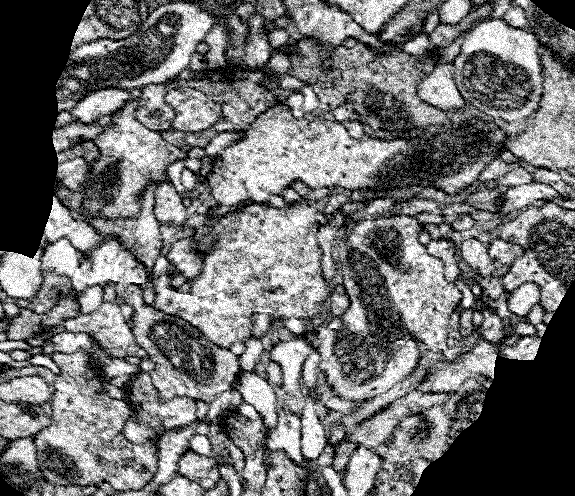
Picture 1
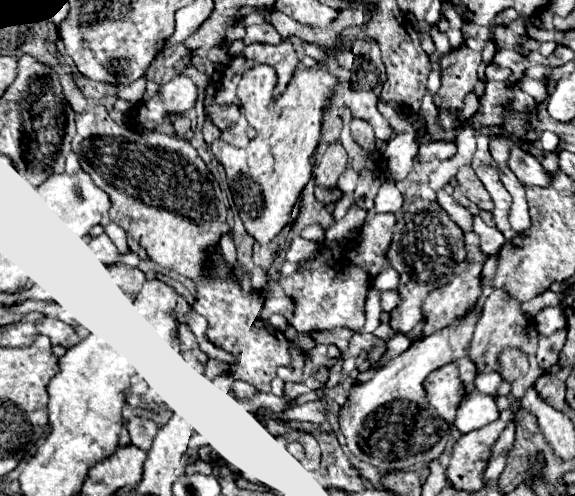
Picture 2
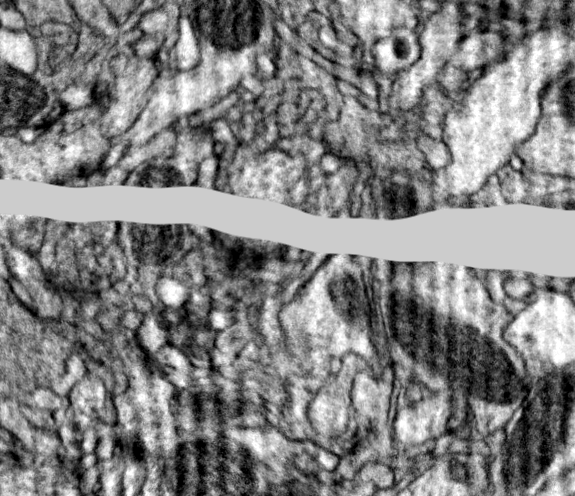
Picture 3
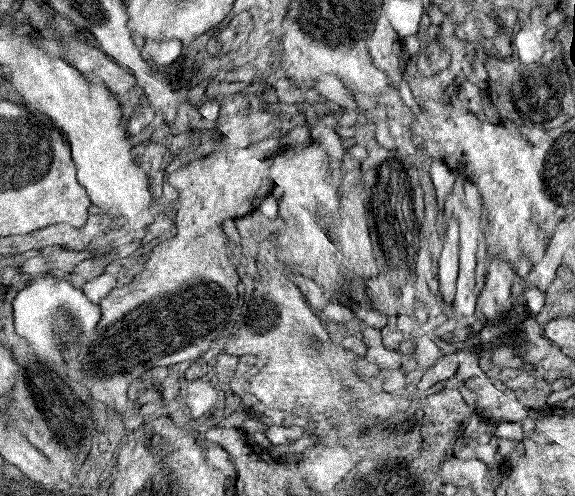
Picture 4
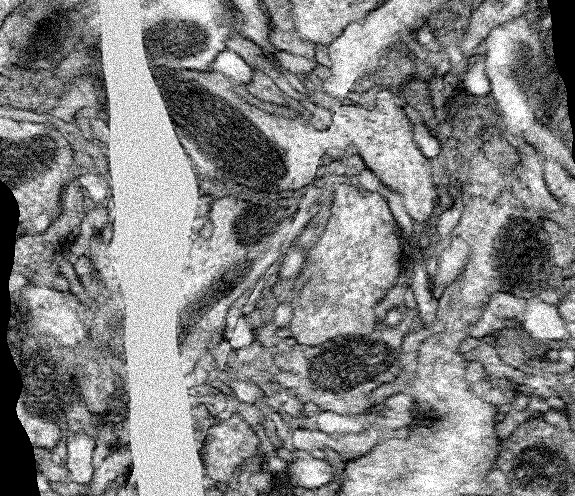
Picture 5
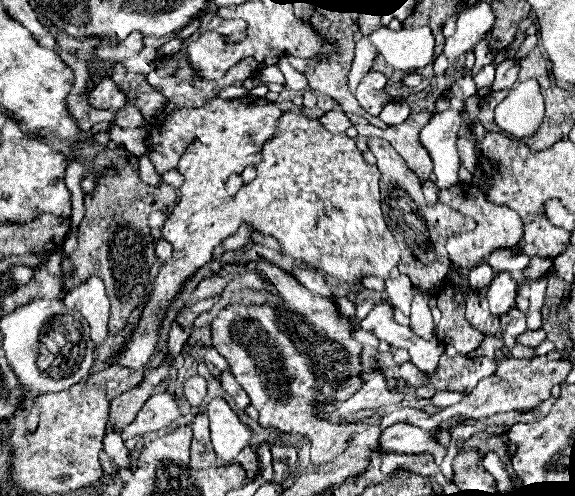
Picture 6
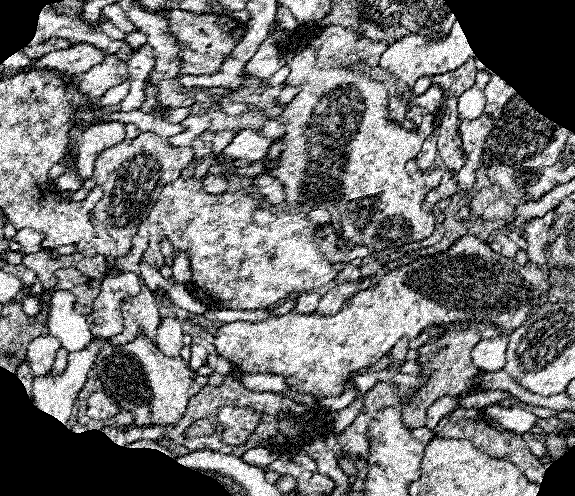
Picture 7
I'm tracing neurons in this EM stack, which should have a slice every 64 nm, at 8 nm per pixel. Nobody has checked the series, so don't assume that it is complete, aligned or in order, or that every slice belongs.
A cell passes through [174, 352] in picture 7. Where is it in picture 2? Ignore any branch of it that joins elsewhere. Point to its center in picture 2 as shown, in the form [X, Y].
[398, 344]

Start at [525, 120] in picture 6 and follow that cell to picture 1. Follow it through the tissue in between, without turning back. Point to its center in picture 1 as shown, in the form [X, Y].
[28, 391]

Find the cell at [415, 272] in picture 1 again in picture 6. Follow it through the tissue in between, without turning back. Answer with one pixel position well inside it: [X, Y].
[307, 379]

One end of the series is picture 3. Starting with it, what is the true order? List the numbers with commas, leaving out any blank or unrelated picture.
3, 2, 4, 5, 7, 1, 6

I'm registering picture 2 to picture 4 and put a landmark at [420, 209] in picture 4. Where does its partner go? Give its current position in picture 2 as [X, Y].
[456, 231]

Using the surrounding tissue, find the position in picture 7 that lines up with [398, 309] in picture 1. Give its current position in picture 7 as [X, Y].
[351, 162]

